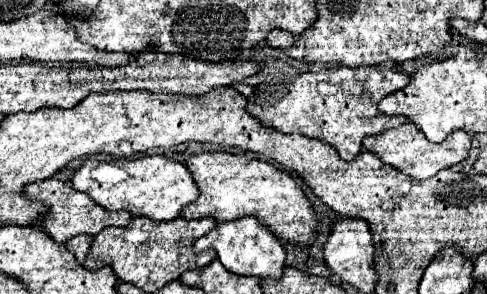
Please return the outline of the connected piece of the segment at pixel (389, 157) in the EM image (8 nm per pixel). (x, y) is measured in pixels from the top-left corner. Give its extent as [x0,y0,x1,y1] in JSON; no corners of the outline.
[364,122,470,178]

